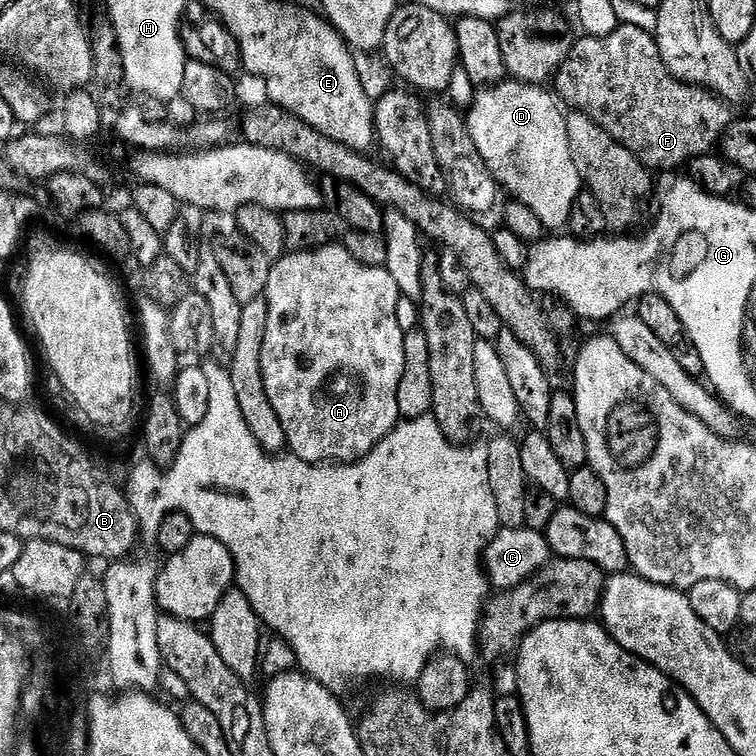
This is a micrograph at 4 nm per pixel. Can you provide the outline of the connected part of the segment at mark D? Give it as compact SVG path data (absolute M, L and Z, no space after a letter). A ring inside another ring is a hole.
M508 78L499 84L481 87L472 100L471 108L467 109L466 119L470 138L474 138L474 146L478 146L478 155L484 159L505 193L513 201L528 206L538 216L545 230L563 229L570 218L574 198L578 198L582 190L582 178L574 166L574 158L570 158L566 112L561 101L547 87L521 84L518 80Z

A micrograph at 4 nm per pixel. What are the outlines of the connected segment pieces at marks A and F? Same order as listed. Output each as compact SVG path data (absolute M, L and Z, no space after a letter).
M343 243L327 244L321 248L315 248L309 252L288 252L273 263L270 270L270 282L266 286L263 299L268 302L270 310L270 318L266 321L266 342L262 342L262 378L266 382L266 398L270 398L270 406L274 406L274 414L278 414L278 422L282 422L282 430L288 439L287 447L290 449L291 455L305 460L311 464L327 464L329 462L339 462L342 464L351 464L354 460L361 460L366 454L370 454L370 450L374 450L374 446L378 446L378 442L382 442L388 437L396 425L401 423L402 417L398 410L398 382L402 382L402 370L406 366L406 354L404 353L404 334L402 326L398 326L398 302L401 293L396 282L387 272L386 268L376 267L374 265L363 265L350 254L350 251L344 248Z
M621 24L609 36L584 36L577 39L573 43L571 54L556 71L555 84L555 95L571 111L586 114L591 120L598 122L598 126L602 126L606 134L626 146L626 150L634 153L649 170L691 165L698 157L709 155L715 149L712 147L715 144L717 147L723 141L724 133L734 123L733 109L727 100L720 99L704 88L695 88L693 84L683 84L681 80L674 78L662 62L655 35L633 24Z

